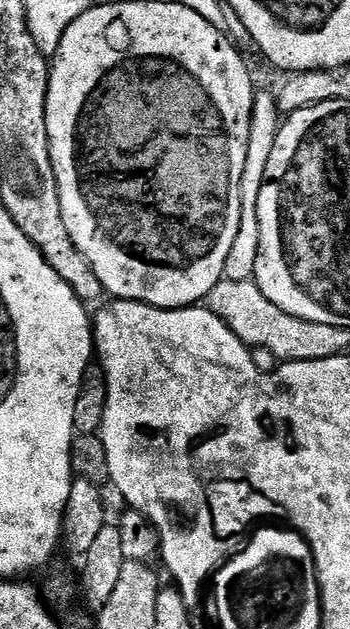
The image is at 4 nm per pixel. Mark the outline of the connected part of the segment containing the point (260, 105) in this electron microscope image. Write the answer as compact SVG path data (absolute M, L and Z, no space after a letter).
M259 91L254 98L248 150L244 158L244 174L240 178L240 231L236 234L236 242L232 242L228 262L224 262L222 271L223 277L232 282L254 280L259 271L257 268L258 255L262 252L262 216L258 213L258 195L266 184L266 167L275 159L273 147L276 146L276 140L280 137L280 120L278 124L278 119L280 119L280 113L275 93Z

